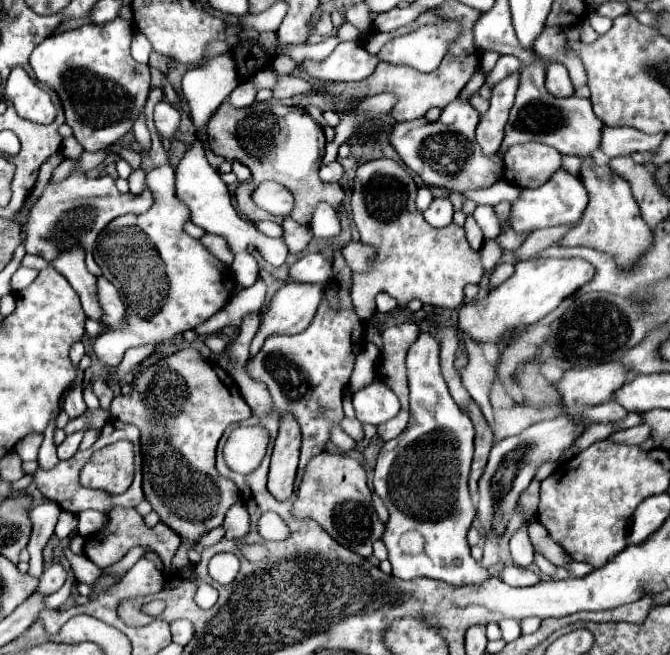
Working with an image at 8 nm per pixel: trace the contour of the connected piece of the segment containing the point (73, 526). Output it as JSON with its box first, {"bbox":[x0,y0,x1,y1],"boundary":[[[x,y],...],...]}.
{"bbox":[56,510,78,538],"boundary":[[[62,510],[60,520],[56,524],[56,536],[58,538],[70,538],[76,532],[78,532],[78,518],[76,518],[76,514]]]}

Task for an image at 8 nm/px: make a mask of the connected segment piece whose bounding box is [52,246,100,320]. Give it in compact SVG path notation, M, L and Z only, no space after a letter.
M72 246L52 260L52 266L70 282L82 300L82 308L88 318L100 320L100 304L96 298L96 278L86 270L84 248Z

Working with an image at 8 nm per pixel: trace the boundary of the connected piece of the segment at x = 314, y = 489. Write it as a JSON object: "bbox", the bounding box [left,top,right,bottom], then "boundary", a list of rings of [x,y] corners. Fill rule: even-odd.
{"bbox":[292,452,384,558],"boundary":[[[322,452],[306,464],[298,500],[292,514],[298,518],[314,518],[338,544],[354,550],[362,558],[372,556],[372,544],[384,534],[384,524],[372,506],[372,492],[366,482],[364,466],[348,454]]]}

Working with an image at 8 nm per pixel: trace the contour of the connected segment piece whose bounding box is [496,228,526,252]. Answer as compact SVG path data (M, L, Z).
M510 228L510 230L506 230L504 234L500 234L500 236L496 238L496 244L506 252L506 250L516 250L516 248L522 244L522 240L526 240L526 234L518 236L518 234Z

